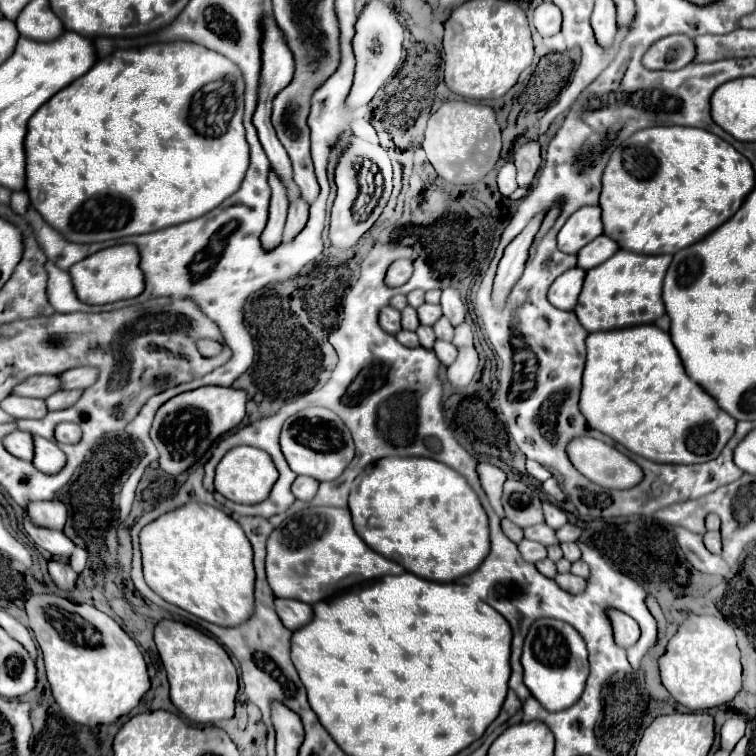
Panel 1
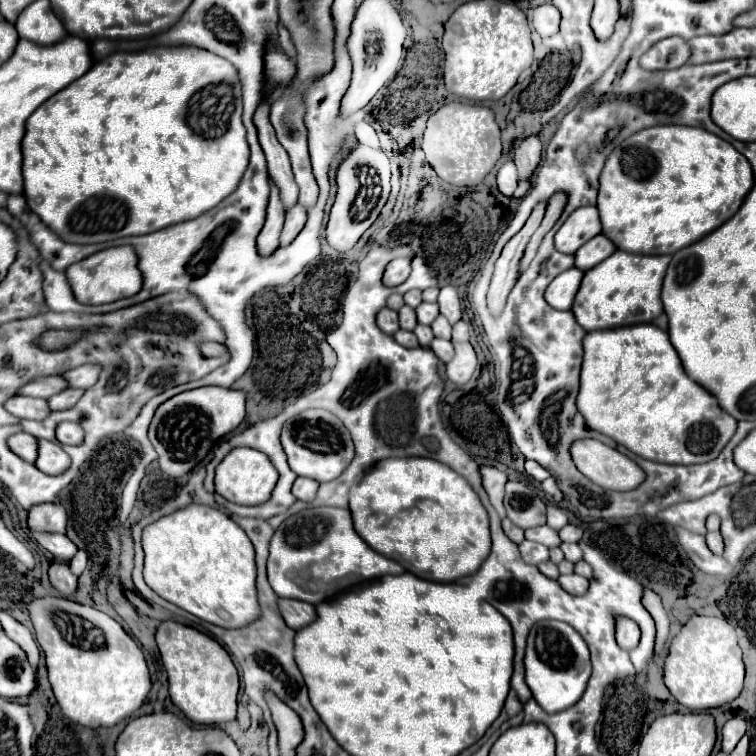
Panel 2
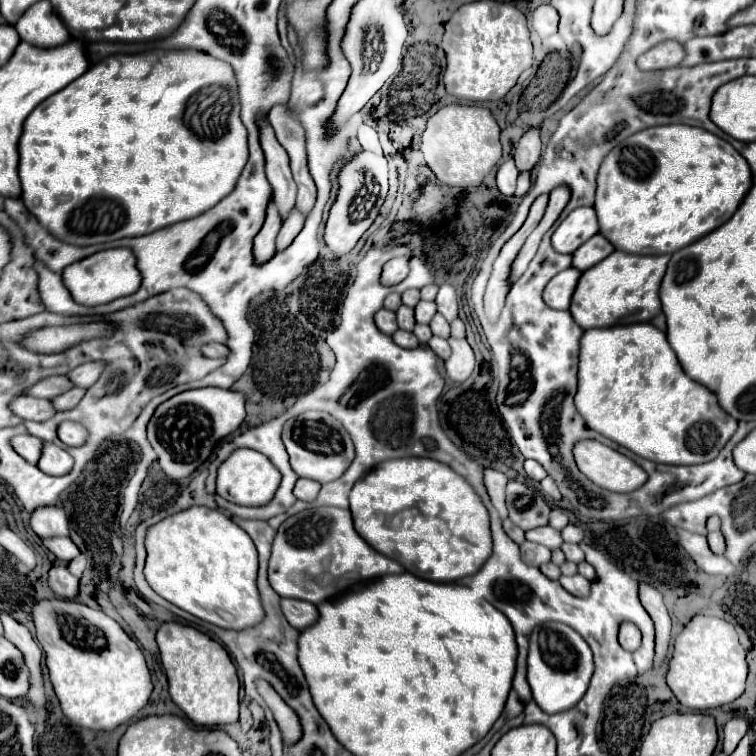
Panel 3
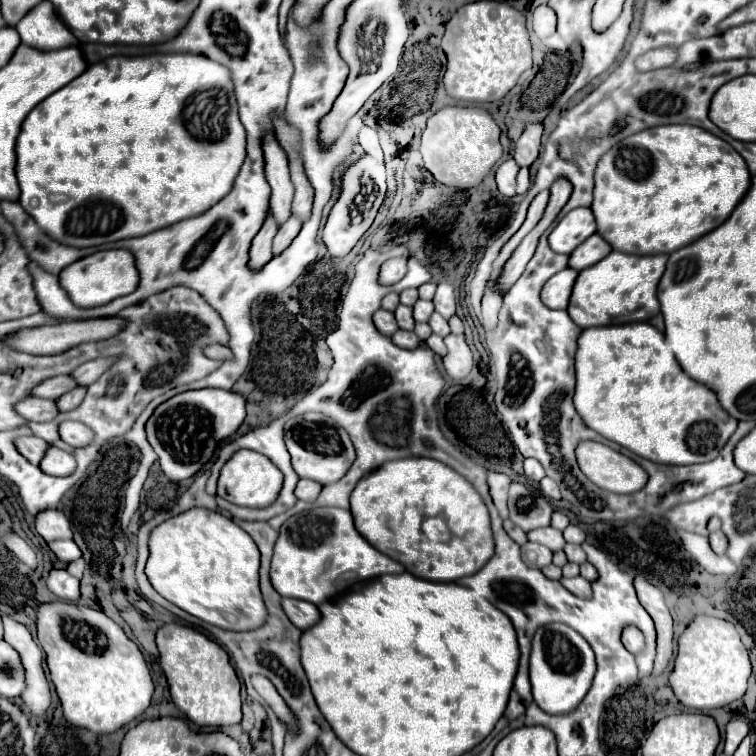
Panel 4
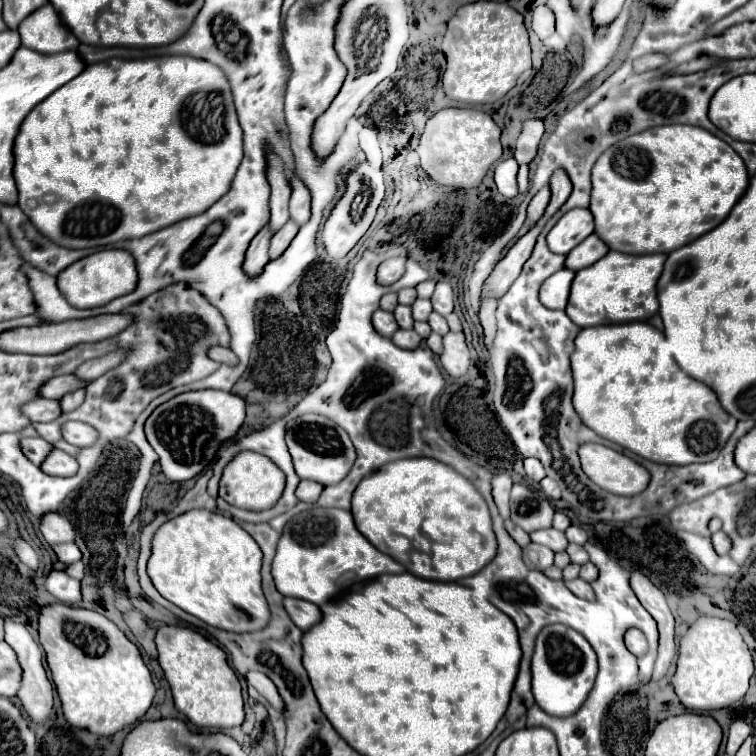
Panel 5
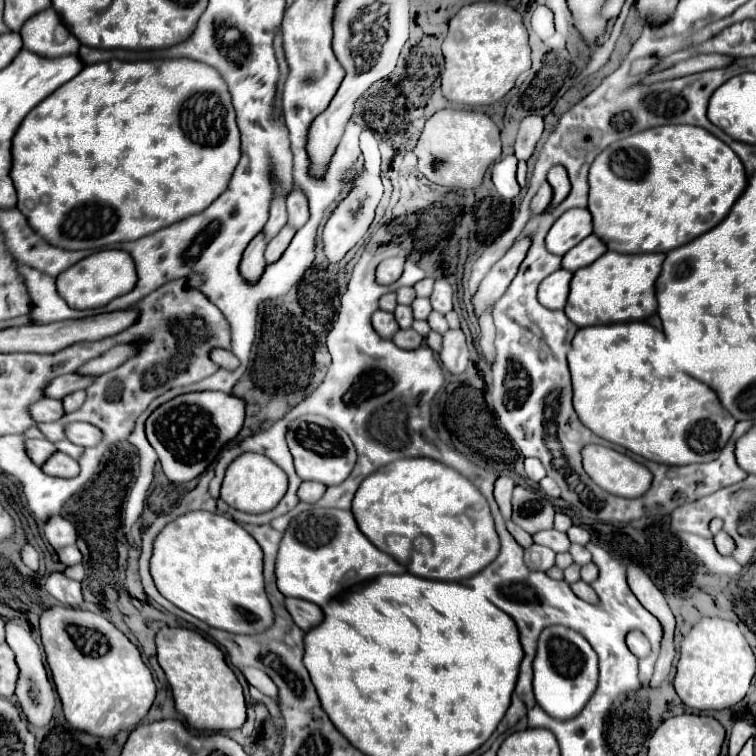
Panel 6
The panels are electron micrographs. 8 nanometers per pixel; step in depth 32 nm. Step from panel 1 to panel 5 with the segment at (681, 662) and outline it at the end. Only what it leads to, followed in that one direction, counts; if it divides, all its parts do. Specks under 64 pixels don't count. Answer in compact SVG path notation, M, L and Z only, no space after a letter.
M700 616L680 640L680 656L672 686L686 708L718 710L742 700L754 674L754 658L736 624L722 618Z

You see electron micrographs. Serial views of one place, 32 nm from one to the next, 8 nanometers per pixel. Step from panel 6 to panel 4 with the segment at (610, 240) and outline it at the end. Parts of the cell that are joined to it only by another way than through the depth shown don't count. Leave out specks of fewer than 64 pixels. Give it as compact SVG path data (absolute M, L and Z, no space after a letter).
M670 124L670 126L656 126L656 128L648 128L642 130L634 136L624 138L622 142L618 142L614 148L610 148L598 162L596 172L594 172L594 200L592 200L592 212L596 216L596 224L598 224L598 234L604 236L604 240L618 252L626 252L626 254L672 254L678 248L698 240L700 236L708 234L710 230L718 228L734 210L734 206L742 200L742 196L746 194L750 186L750 174L748 168L744 164L744 158L722 138L710 134L704 128L698 126L690 126L690 124Z

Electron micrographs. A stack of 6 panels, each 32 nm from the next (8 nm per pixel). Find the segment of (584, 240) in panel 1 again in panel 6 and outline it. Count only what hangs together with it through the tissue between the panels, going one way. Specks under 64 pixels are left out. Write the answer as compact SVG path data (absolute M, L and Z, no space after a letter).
M586 208L564 212L546 234L546 250L564 256L572 246L582 242L592 232L592 216Z

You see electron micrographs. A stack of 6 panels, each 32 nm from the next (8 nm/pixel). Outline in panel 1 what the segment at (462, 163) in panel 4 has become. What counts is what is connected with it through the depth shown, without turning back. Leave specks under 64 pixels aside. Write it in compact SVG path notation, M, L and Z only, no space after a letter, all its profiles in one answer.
M462 100L444 102L428 120L422 148L440 178L452 184L476 184L496 166L500 158L502 144L496 114L484 104L470 104Z

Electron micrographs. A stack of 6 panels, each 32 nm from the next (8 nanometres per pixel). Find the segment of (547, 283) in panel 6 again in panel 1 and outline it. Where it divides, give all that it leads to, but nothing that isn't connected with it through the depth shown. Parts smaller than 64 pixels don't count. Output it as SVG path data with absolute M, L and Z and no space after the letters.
M572 268L560 274L548 288L548 302L560 310L572 310L580 294L584 274L586 272L582 268Z

